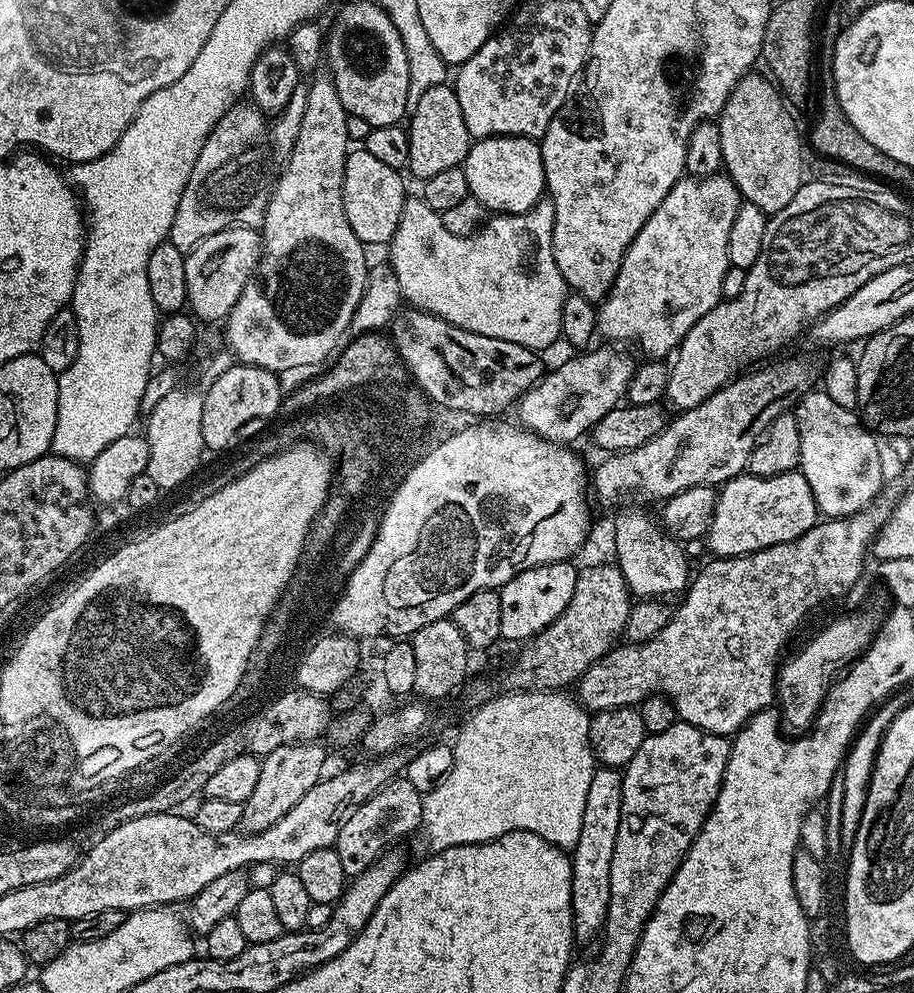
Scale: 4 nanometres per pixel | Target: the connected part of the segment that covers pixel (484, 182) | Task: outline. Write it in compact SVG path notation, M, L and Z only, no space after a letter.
M491 136L475 141L468 149L462 167L468 194L496 214L509 216L530 210L546 192L540 146L530 138Z

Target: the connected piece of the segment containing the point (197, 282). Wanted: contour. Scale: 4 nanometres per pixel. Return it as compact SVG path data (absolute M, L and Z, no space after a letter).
M227 228L218 234L210 234L210 238L198 242L198 246L190 249L184 258L186 262L187 307L190 309L191 315L200 322L203 320L223 321L228 317L234 302L238 302L242 290L247 286L249 280L255 276L261 255L262 236L254 228Z

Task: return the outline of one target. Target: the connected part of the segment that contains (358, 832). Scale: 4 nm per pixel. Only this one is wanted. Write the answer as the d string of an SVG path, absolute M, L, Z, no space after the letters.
M397 778L378 789L369 800L362 802L362 806L349 812L334 845L345 877L362 874L383 852L399 845L396 843L406 839L415 828L417 831L422 825L423 805L423 795L405 778Z

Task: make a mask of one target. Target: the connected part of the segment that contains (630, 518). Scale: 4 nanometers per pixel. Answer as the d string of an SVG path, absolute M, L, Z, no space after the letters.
M624 510L615 517L617 524L615 563L624 575L629 593L636 598L669 598L668 596L674 595L675 592L683 593L690 583L688 556L684 553L685 545L668 535L657 521L655 524L646 513L640 511L644 510Z

